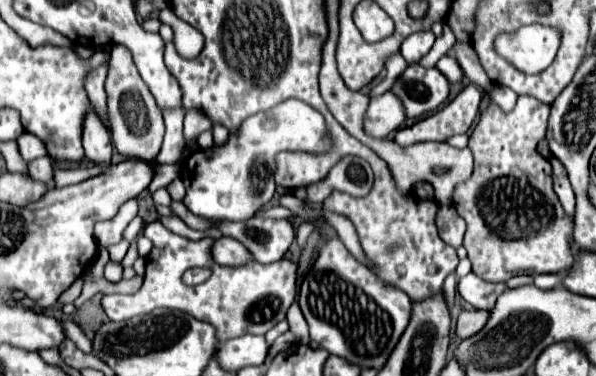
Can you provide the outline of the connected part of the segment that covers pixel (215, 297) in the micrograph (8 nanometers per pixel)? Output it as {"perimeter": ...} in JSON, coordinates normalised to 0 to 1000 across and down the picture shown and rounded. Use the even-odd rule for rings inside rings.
{"perimeter":[[[263,585],[247,596],[240,622],[257,644],[257,660],[243,686],[247,718],[237,771],[223,787],[173,787],[176,835],[190,856],[250,835],[260,819],[294,819],[320,835],[331,851],[357,862],[367,904],[378,910],[408,888],[445,888],[478,846],[485,814],[495,803],[498,702],[482,686],[471,686],[458,702],[414,697],[411,707],[398,713],[357,707],[357,697],[351,697],[351,644],[357,644],[354,633],[320,644],[284,617]],[[324,707],[351,707],[357,723],[354,739],[334,761],[314,761],[307,750],[307,729]]]}

